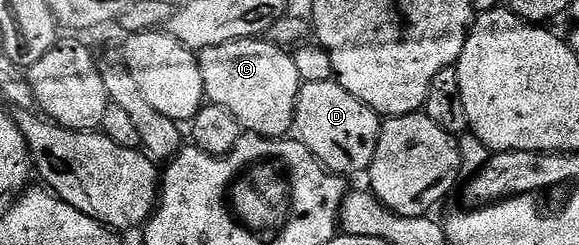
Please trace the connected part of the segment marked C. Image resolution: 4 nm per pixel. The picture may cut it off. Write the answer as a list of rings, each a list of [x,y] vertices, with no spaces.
[[[265,38],[237,39],[197,52],[205,98],[213,106],[228,109],[243,132],[281,139],[291,134],[298,90],[303,81],[289,50]]]

